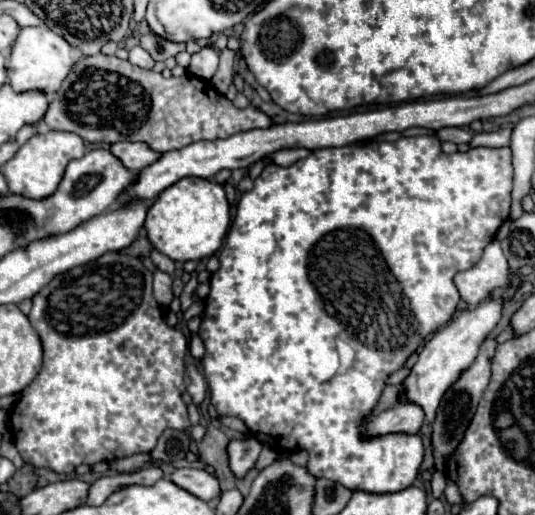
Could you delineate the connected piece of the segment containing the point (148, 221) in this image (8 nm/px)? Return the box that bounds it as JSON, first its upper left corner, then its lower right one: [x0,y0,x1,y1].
[143,178,229,262]

